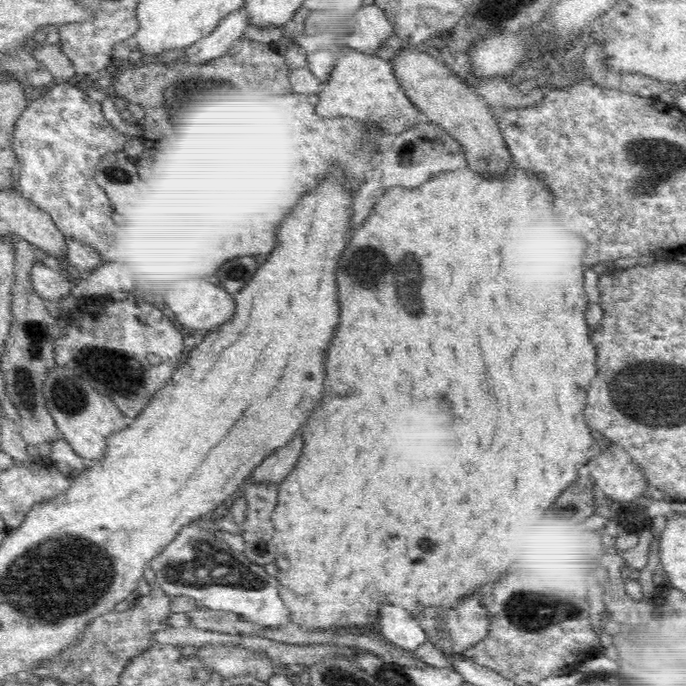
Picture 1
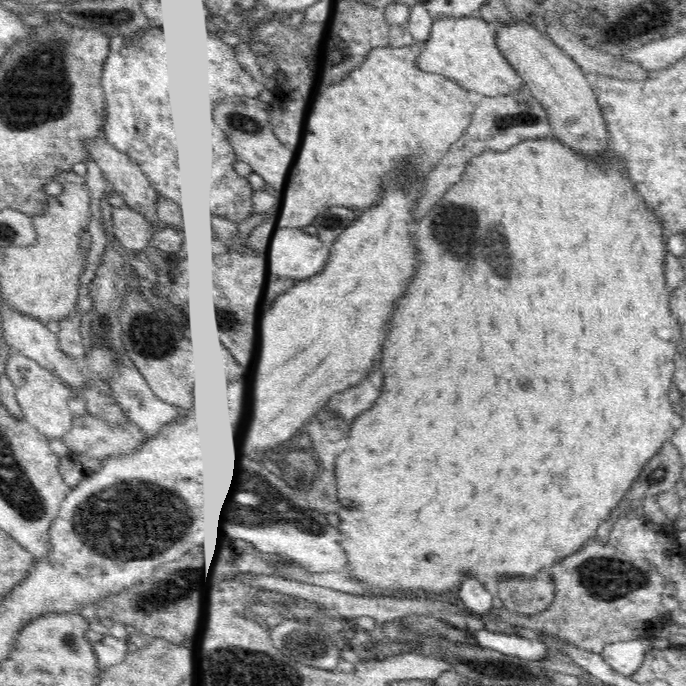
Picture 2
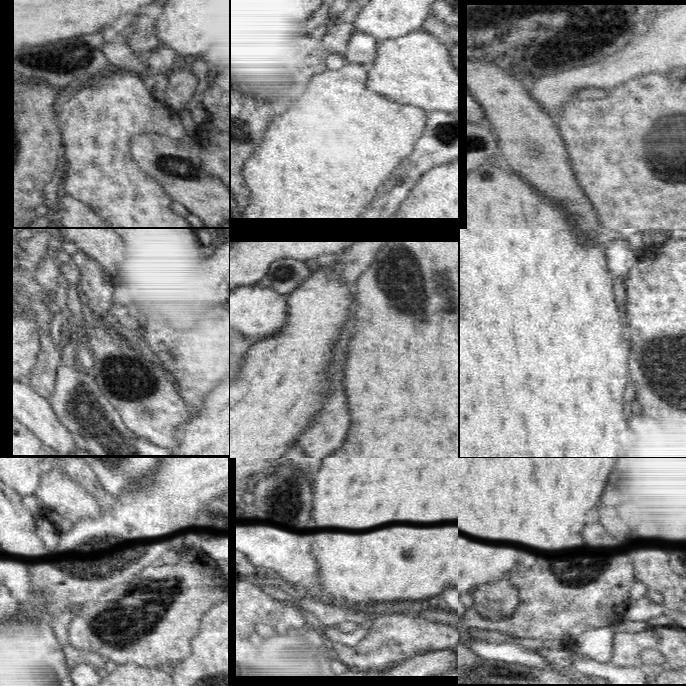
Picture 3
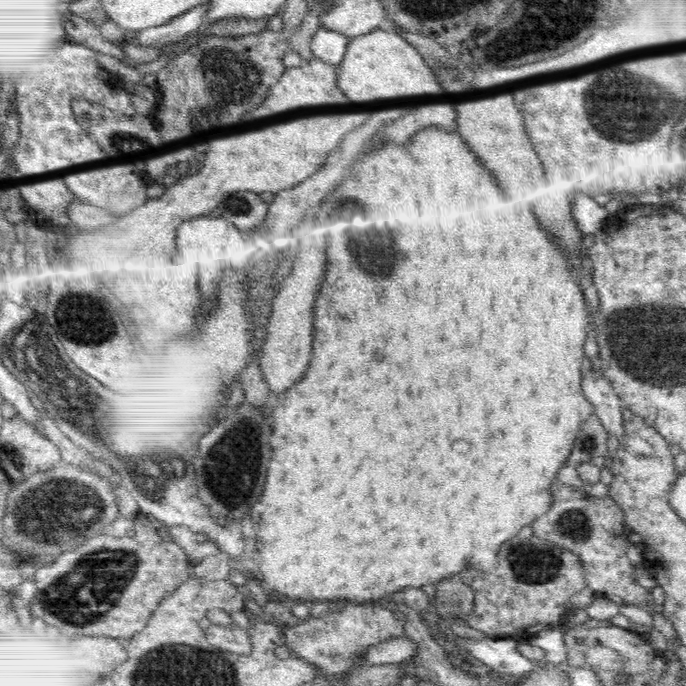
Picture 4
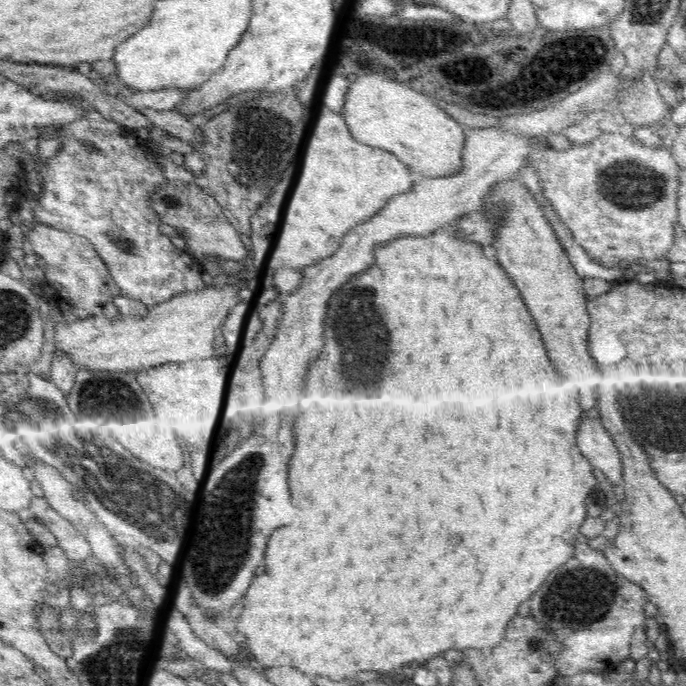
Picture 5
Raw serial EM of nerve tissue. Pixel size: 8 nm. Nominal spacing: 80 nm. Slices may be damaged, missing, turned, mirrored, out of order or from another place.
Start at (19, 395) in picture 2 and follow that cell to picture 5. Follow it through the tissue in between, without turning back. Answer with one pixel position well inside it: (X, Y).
(3, 480)

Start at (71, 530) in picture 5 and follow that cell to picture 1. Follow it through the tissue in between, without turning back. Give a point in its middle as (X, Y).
(18, 489)

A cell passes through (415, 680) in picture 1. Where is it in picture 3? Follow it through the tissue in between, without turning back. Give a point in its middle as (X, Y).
(510, 652)

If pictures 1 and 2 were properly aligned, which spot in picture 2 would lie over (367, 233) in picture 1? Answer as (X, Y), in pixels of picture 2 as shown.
(456, 190)

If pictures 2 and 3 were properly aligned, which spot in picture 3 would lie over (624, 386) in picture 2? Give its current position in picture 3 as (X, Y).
(581, 401)

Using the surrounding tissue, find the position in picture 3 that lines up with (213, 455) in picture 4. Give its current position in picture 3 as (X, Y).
(261, 494)

